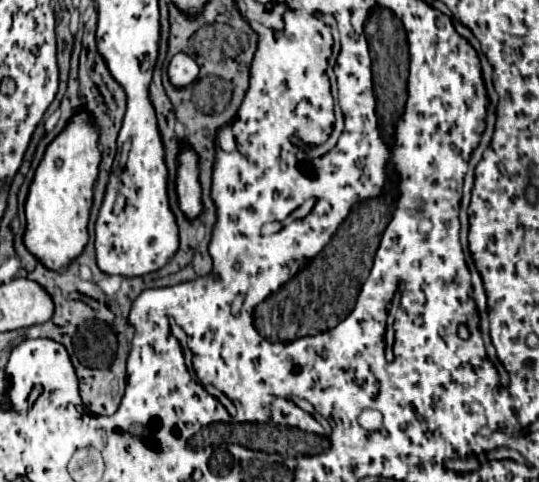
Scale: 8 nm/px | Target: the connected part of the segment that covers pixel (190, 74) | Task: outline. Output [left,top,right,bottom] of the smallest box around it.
[168,55,198,87]

